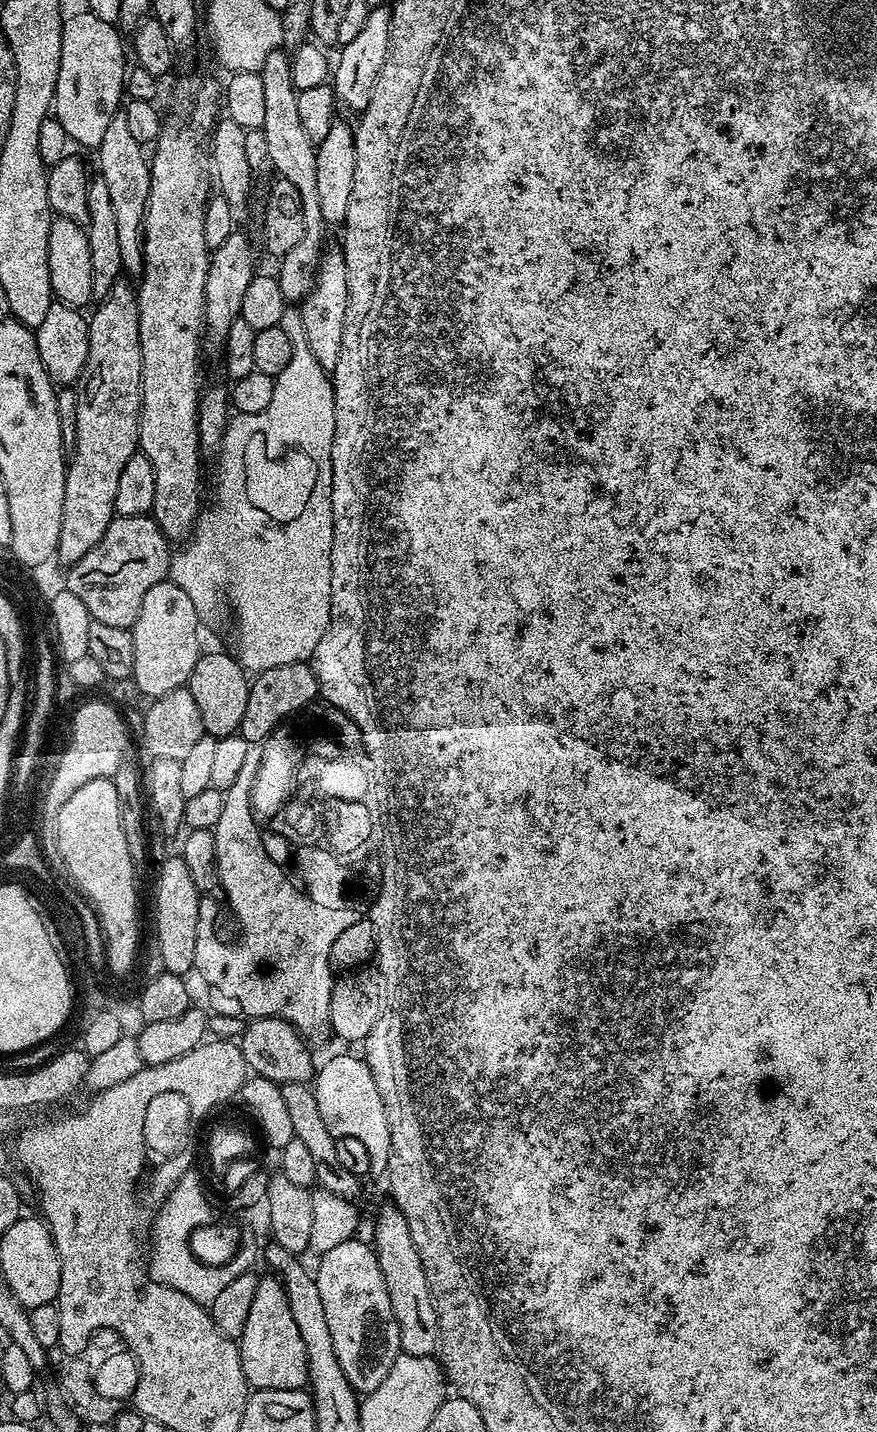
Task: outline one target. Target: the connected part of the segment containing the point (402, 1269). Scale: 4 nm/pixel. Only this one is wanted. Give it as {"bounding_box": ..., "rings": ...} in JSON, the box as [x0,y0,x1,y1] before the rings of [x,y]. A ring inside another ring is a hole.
{"bounding_box":[370,1202,440,1356],"rings":[[[385,1202],[376,1212],[376,1229],[370,1235],[376,1250],[378,1266],[386,1282],[386,1294],[390,1294],[390,1310],[398,1322],[400,1350],[406,1356],[431,1356],[440,1344],[440,1327],[436,1303],[432,1297],[433,1288],[426,1280],[426,1269],[414,1246],[412,1226],[406,1222],[402,1210],[396,1204]],[[436,1348],[436,1349],[435,1349]]]}

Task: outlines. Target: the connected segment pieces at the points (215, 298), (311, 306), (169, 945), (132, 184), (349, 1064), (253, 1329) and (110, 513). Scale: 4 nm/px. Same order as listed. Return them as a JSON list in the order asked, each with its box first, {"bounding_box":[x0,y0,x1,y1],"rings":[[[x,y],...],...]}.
[{"bounding_box":[203,230,254,354],"rings":[[[234,230],[222,246],[218,246],[211,253],[206,274],[206,290],[204,291],[204,331],[203,343],[216,354],[223,353],[226,334],[230,334],[230,326],[240,319],[242,298],[246,294],[246,286],[250,286],[254,275],[252,269],[252,246],[247,238]]]},{"bounding_box":[299,251,348,373],"rings":[[[325,251],[317,266],[312,288],[299,305],[302,327],[306,330],[306,343],[310,346],[310,354],[318,360],[318,366],[332,373],[338,362],[338,354],[342,350],[342,330],[346,322],[346,302],[348,301],[348,275],[344,265],[343,251]]]},{"bounding_box":[154,854,201,977],"rings":[[[172,854],[169,860],[161,862],[160,873],[156,876],[156,942],[154,942],[154,948],[162,956],[165,972],[187,977],[188,971],[191,973],[196,967],[201,899],[200,891],[194,886],[194,878],[190,878],[190,870],[186,870],[186,862],[182,862],[178,854]]]},{"bounding_box":[96,112,152,275],"rings":[[[123,112],[116,114],[106,130],[105,137],[96,149],[98,155],[99,177],[106,182],[114,215],[117,216],[117,239],[121,249],[123,271],[128,275],[141,275],[144,268],[144,218],[148,209],[150,182],[152,181],[149,164],[143,145],[131,136]]]},{"bounding_box":[312,1054,392,1175],"rings":[[[340,1054],[328,1059],[315,1071],[312,1085],[315,1090],[318,1111],[324,1119],[326,1130],[337,1140],[358,1138],[364,1143],[370,1159],[370,1174],[385,1175],[389,1154],[392,1152],[390,1122],[385,1103],[382,1102],[380,1087],[374,1082],[373,1072],[361,1057]]]},{"bounding_box":[238,1275,308,1390],"rings":[[[267,1275],[258,1279],[254,1303],[250,1305],[250,1315],[246,1317],[246,1330],[242,1330],[238,1337],[242,1370],[249,1385],[256,1390],[303,1389],[308,1384],[306,1346],[302,1343],[302,1334],[298,1334],[294,1314],[290,1314],[290,1302],[283,1283],[275,1275]]]},{"bounding_box":[56,283,140,566],"rings":[[[116,283],[110,294],[95,305],[96,313],[91,313],[88,322],[90,354],[76,388],[76,451],[71,453],[64,474],[62,534],[58,534],[56,551],[64,566],[86,558],[102,542],[106,526],[117,515],[114,497],[118,495],[122,470],[140,447],[140,301],[137,289],[124,283]]]}]

